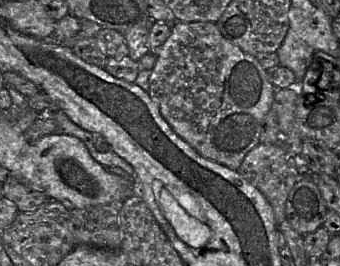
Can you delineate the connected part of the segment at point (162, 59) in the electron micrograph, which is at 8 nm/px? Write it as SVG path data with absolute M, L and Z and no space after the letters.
M206 21L171 24L171 34L156 56L148 93L171 128L201 156L238 171L246 154L260 143L263 119L272 107L275 87L258 58L226 39L216 23Z

